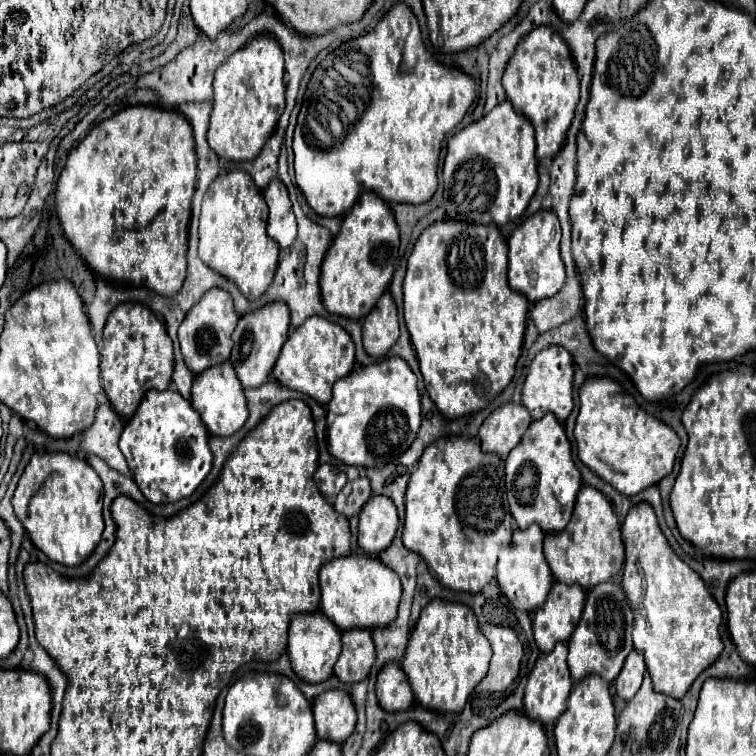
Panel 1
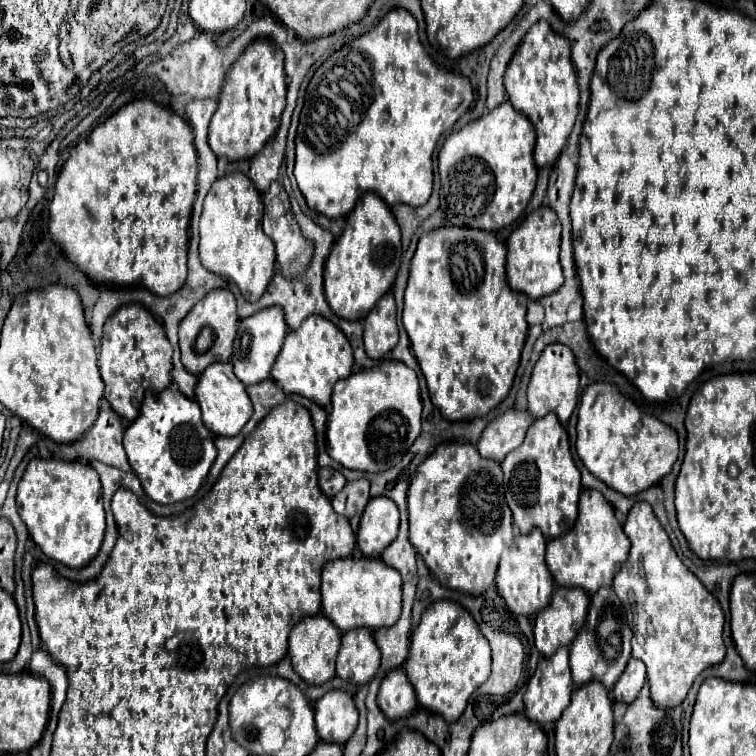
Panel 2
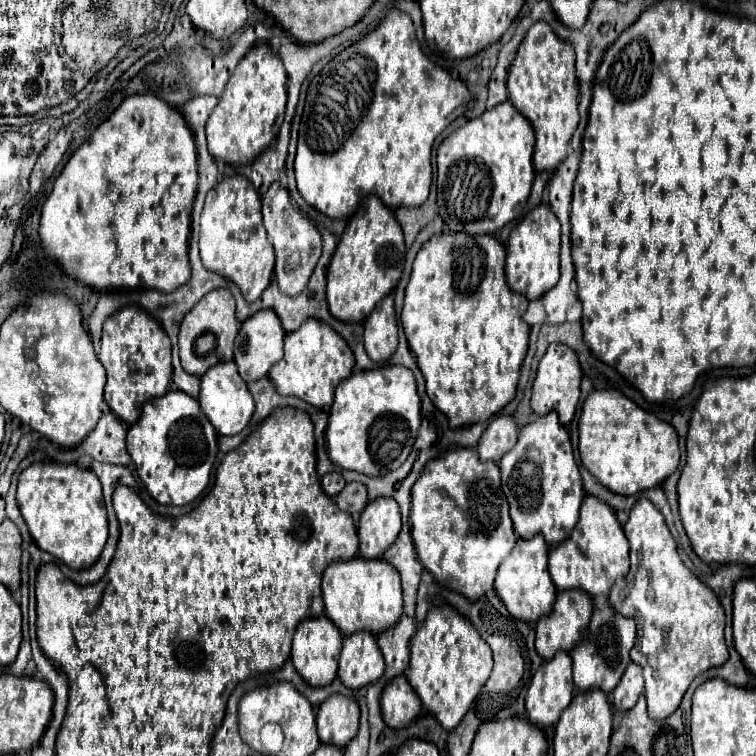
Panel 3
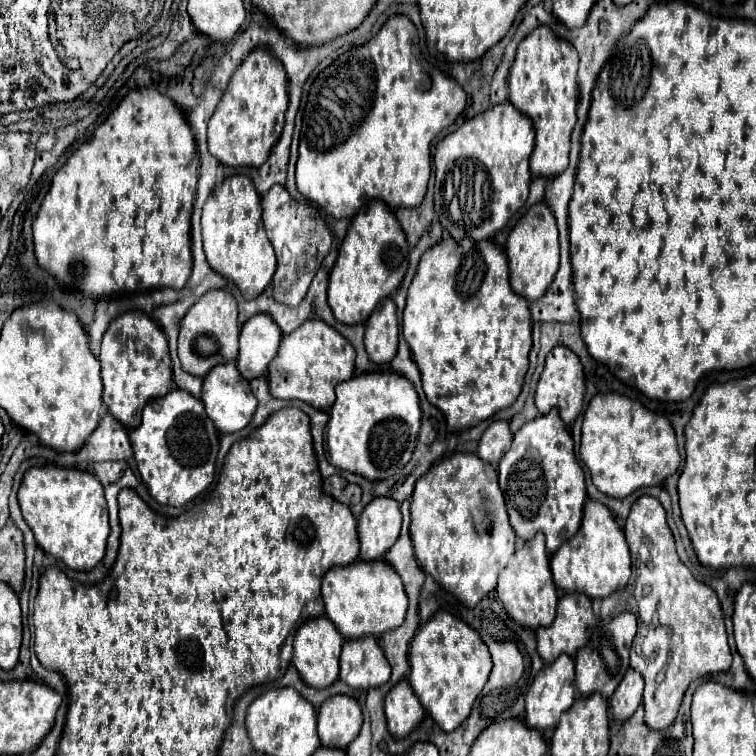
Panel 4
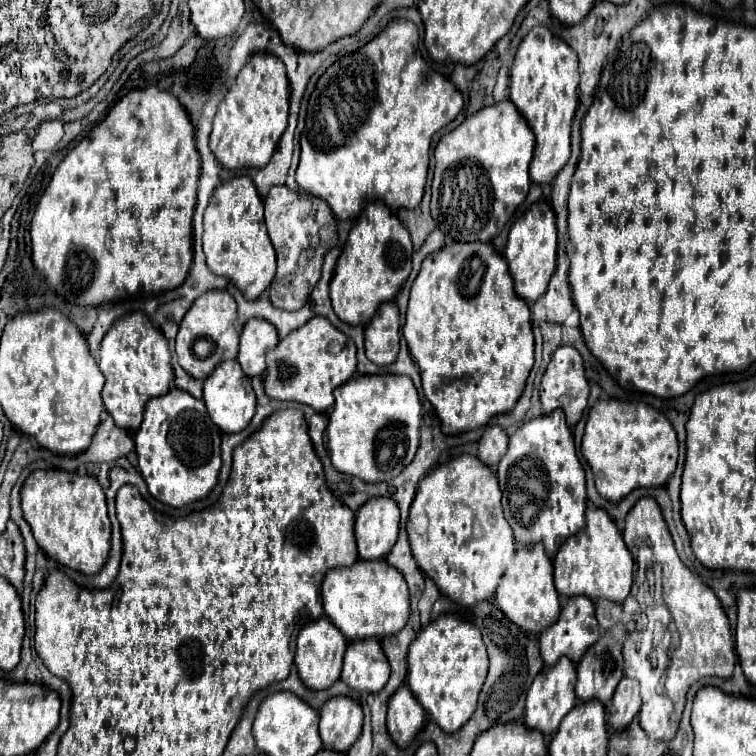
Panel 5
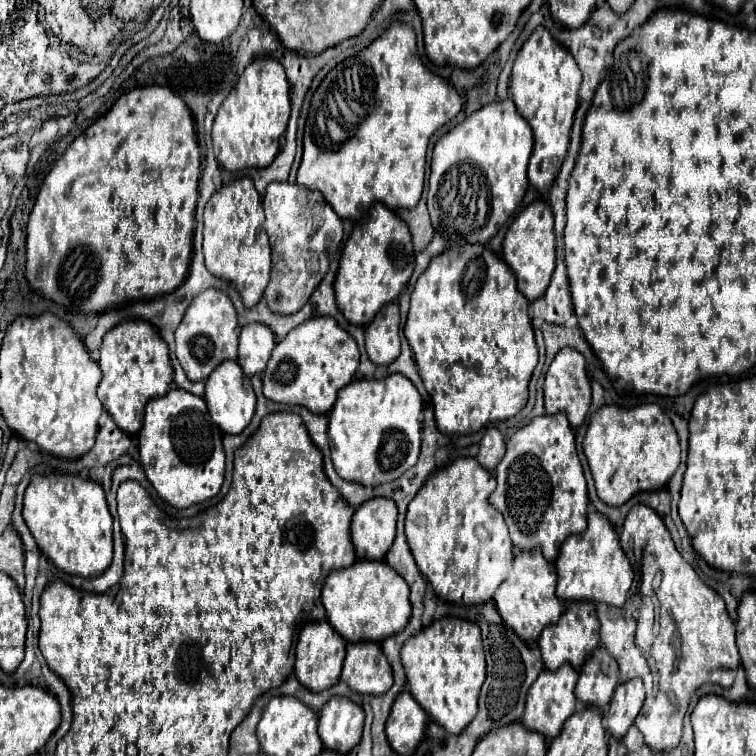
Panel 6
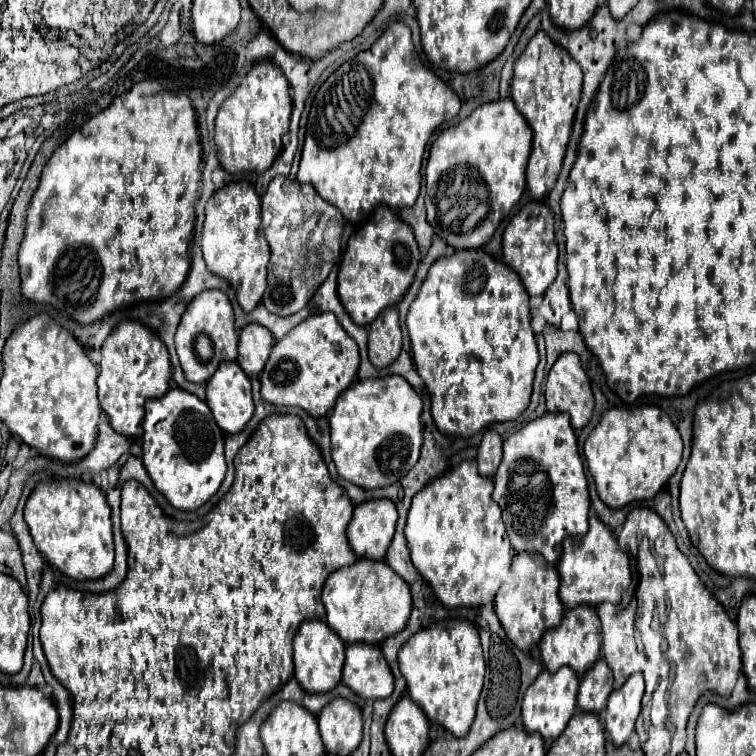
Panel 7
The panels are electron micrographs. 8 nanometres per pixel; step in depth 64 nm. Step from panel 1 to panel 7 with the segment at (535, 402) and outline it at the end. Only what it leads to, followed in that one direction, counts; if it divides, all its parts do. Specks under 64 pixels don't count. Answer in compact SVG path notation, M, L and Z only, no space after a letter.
M570 352L560 356L546 378L546 410L566 412L574 428L584 428L592 418L594 396L590 380L580 364L580 358Z

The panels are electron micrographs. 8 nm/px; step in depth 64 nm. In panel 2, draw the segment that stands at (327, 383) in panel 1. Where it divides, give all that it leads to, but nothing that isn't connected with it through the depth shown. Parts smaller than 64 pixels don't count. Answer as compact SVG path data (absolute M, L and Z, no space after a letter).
M308 316L296 332L288 332L282 352L272 366L272 378L284 392L306 396L324 408L330 404L334 384L350 376L352 364L354 356L346 334L322 316Z

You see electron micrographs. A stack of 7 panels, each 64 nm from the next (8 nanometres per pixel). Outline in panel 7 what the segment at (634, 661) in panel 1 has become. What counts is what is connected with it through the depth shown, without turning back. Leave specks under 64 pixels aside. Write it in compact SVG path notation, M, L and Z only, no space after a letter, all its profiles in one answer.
M632 674L622 688L610 694L604 726L616 746L622 746L634 732L634 722L640 714L642 696L644 696L642 674Z

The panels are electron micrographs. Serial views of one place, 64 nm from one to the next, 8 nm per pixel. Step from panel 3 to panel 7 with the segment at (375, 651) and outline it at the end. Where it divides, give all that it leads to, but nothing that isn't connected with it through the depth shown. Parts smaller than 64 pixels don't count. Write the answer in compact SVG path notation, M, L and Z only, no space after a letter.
M348 644L342 682L364 700L386 698L394 690L390 666L374 644Z

